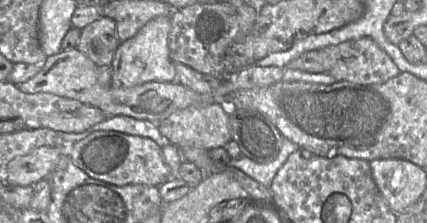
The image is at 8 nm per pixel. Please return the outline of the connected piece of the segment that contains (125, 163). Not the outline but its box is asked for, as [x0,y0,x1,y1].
[66,131,170,187]

